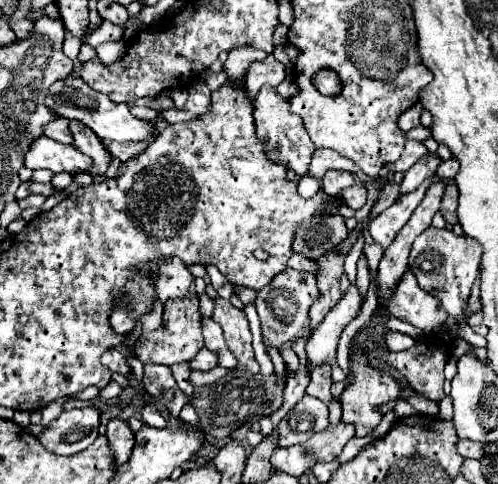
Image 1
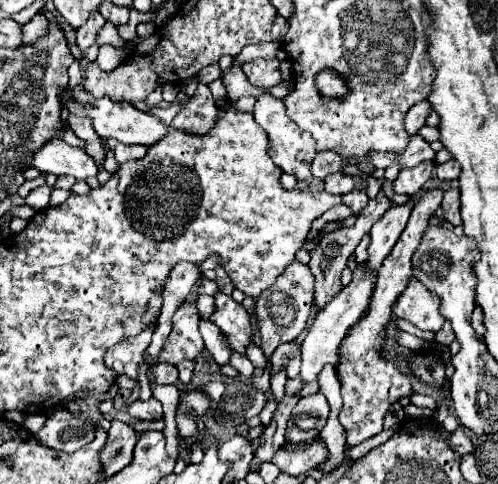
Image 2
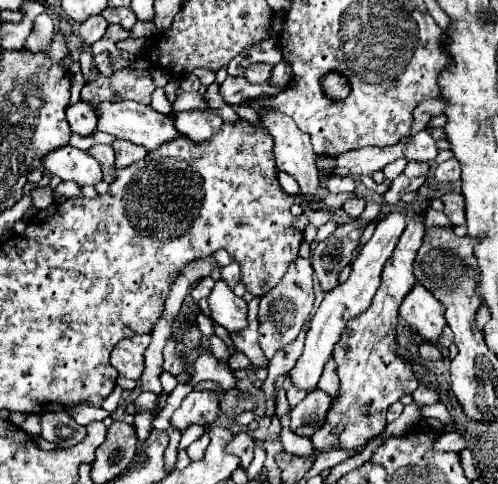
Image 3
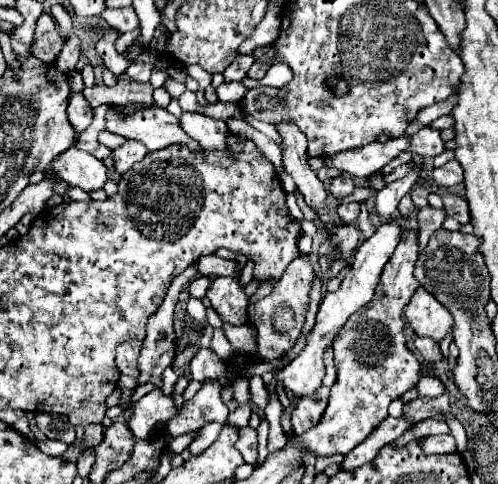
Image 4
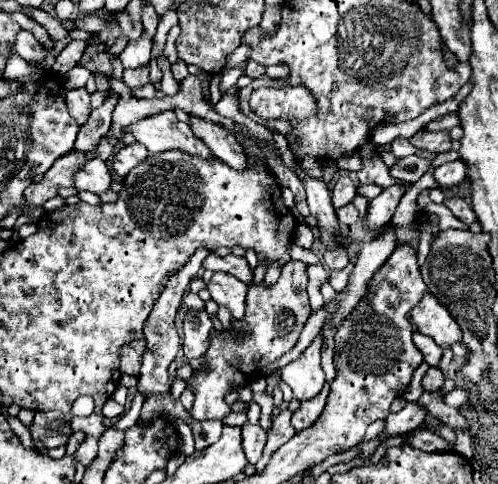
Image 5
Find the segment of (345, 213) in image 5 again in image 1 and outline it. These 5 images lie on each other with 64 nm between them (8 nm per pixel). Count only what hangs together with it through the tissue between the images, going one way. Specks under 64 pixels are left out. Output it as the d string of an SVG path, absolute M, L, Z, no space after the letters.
M354 184L352 188L346 188L340 194L340 200L350 206L352 210L360 210L366 204L366 188L362 184Z

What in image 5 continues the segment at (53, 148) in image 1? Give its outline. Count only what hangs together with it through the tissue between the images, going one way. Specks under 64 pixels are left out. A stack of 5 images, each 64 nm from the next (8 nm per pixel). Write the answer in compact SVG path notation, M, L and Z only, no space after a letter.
M92 160L92 164L86 164L76 174L76 190L90 190L100 194L110 190L110 184L112 184L112 176L102 160Z

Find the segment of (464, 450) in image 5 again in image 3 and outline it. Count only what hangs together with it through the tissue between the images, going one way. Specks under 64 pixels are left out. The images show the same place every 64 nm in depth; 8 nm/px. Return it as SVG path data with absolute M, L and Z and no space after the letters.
M442 402L422 407L421 414L422 419L437 418L441 420L443 424L454 427L455 430L457 429L457 425Z

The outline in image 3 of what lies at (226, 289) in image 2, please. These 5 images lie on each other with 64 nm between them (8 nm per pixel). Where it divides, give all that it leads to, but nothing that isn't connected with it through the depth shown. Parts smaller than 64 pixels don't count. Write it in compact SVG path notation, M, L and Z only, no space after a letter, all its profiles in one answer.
M236 261L232 262L227 266L227 268L222 268L220 271L221 273L221 279L232 288L239 283L240 278L241 278L241 267L240 264Z

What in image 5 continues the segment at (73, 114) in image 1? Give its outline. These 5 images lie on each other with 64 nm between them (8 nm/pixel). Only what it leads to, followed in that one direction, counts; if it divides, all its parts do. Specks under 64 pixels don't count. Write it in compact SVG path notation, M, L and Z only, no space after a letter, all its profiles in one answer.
M174 112L148 116L148 120L140 120L140 124L132 124L128 132L134 134L136 140L144 144L150 154L184 150L198 158L212 158L212 150L200 138L196 138L190 124L180 122Z

